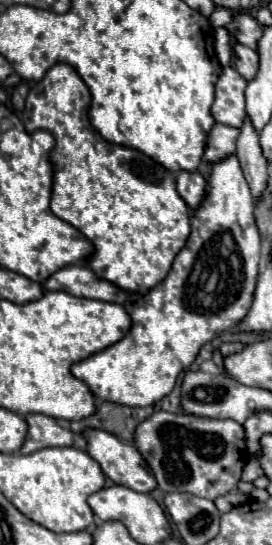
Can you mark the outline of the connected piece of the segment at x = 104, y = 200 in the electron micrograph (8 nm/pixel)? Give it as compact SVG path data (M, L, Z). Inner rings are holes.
M56 63L48 69L44 79L40 79L26 97L26 109L22 113L22 121L28 131L44 129L54 137L54 149L50 151L50 163L54 167L54 185L50 209L52 213L76 227L94 247L92 255L86 259L88 267L96 277L110 281L122 291L128 293L148 293L154 289L172 267L176 253L186 245L190 233L190 211L184 199L176 193L176 177L172 171L164 169L160 163L150 159L138 149L122 147L108 143L100 137L100 133L92 127L88 119L90 107L90 91L74 71L74 67L66 63Z

